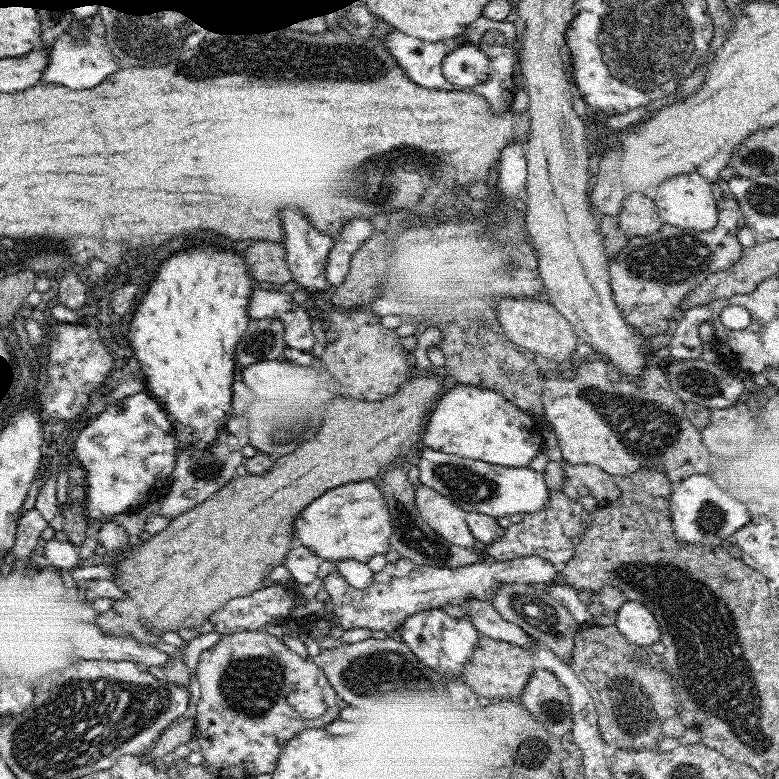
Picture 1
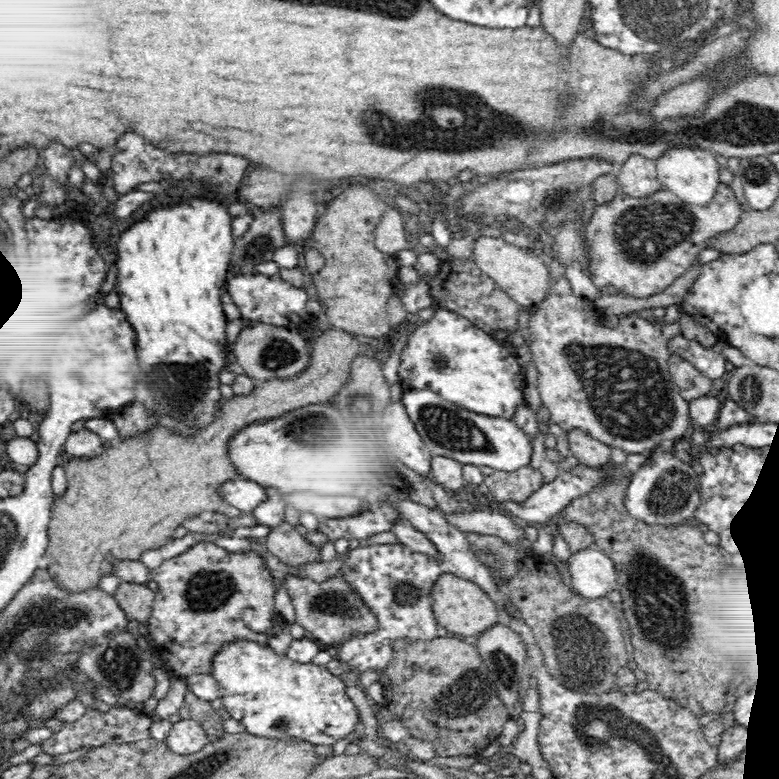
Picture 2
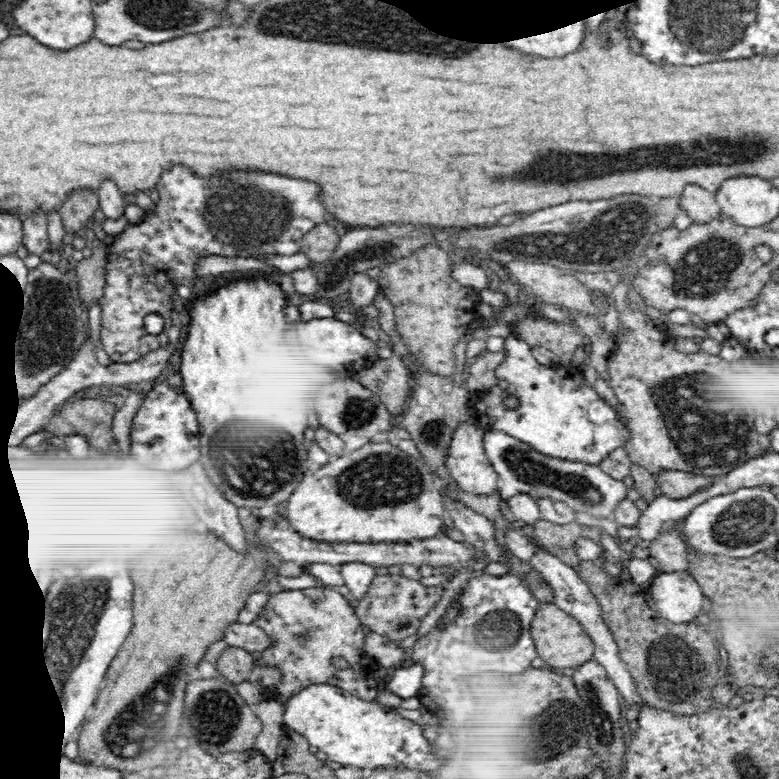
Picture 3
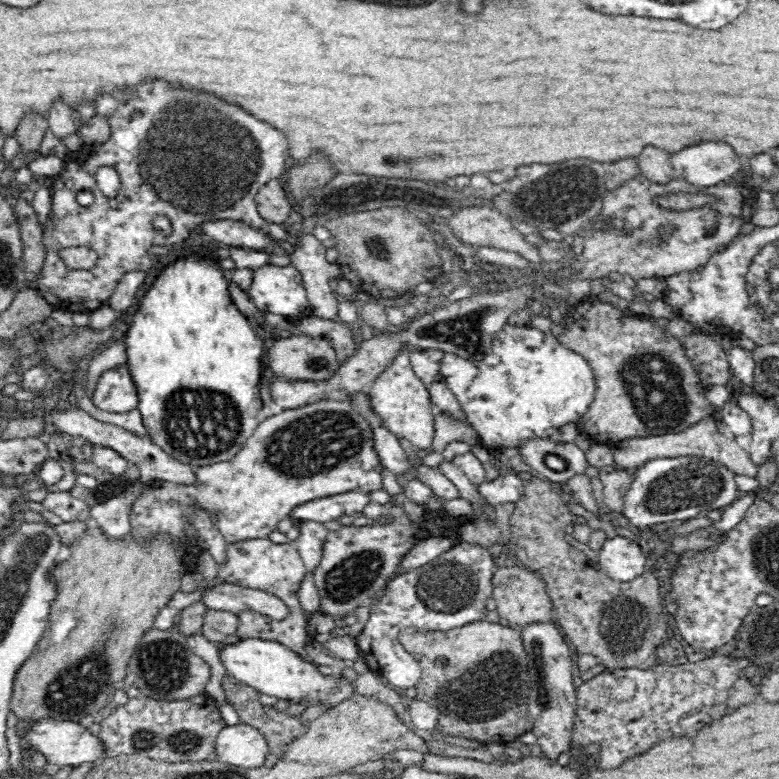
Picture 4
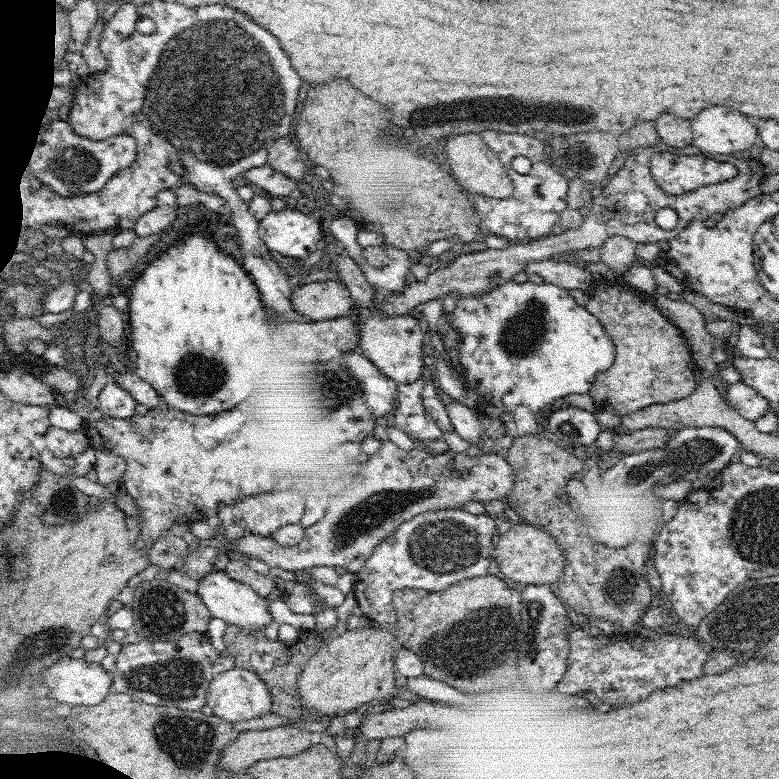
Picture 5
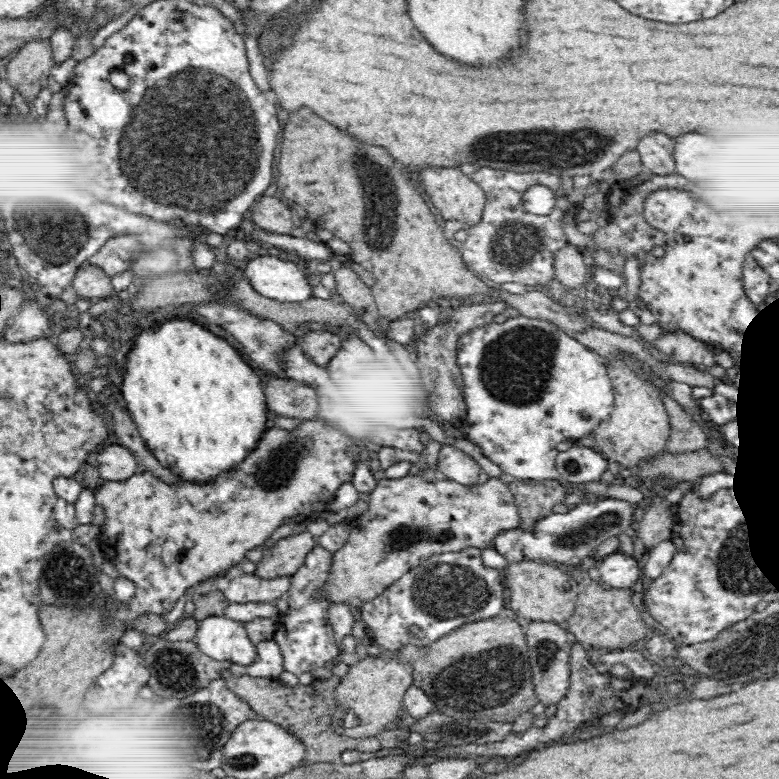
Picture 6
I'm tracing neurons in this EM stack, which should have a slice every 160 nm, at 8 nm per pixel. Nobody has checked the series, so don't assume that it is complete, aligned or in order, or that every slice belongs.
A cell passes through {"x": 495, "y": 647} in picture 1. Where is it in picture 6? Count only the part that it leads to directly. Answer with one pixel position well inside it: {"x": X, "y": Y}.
{"x": 537, "y": 592}

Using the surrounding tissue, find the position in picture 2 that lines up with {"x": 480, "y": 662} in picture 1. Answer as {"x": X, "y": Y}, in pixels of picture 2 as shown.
{"x": 435, "y": 602}

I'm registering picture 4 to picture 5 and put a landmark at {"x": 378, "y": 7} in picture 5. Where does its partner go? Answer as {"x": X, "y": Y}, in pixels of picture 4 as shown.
{"x": 355, "y": 54}

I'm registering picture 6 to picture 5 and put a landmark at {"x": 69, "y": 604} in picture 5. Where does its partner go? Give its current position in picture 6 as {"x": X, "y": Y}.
{"x": 76, "y": 665}

